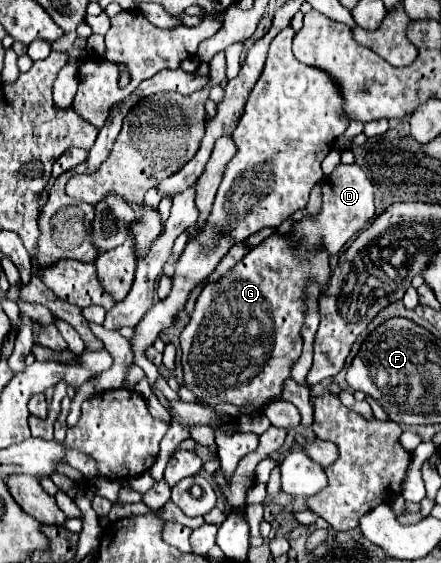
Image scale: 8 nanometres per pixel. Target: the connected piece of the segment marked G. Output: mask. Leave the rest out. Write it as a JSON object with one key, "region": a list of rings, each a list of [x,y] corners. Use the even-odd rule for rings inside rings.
{"region":[[[272,234],[264,238],[234,268],[230,268],[224,278],[202,288],[196,308],[190,314],[190,322],[180,334],[184,386],[194,392],[200,404],[216,406],[228,402],[238,408],[252,408],[254,412],[278,398],[284,390],[284,382],[290,378],[290,368],[302,352],[300,330],[308,314],[308,282],[320,286],[322,298],[330,286],[330,274],[326,256],[314,260],[314,264],[298,264],[292,260],[290,248],[286,248],[286,236]]]}

